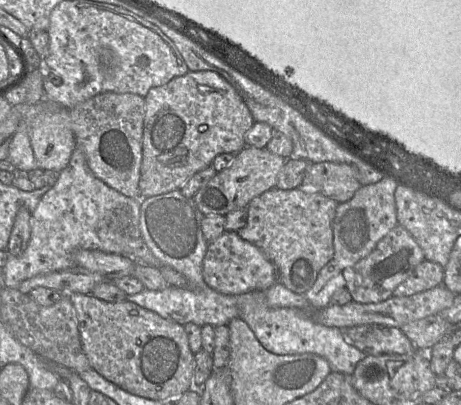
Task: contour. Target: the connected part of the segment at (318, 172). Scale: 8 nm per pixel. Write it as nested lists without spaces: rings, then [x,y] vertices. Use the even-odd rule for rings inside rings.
[[[322,162],[312,165],[299,188],[320,192],[343,204],[350,201],[361,187],[359,173],[355,167]]]

